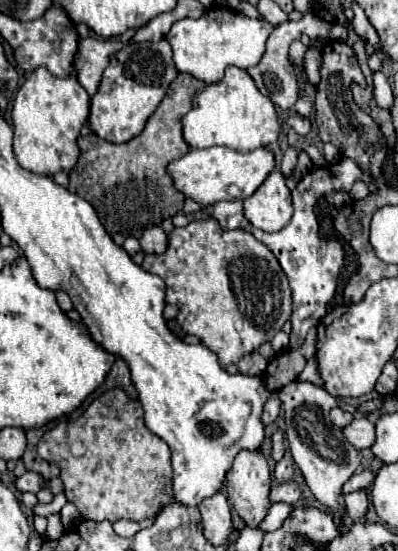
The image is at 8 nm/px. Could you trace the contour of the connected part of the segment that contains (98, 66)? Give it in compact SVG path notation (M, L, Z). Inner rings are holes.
M95 37L79 39L79 49L75 55L75 69L77 69L77 79L85 87L89 95L97 91L97 85L101 81L101 75L105 67L109 65L109 55L121 49L121 41L103 41Z

